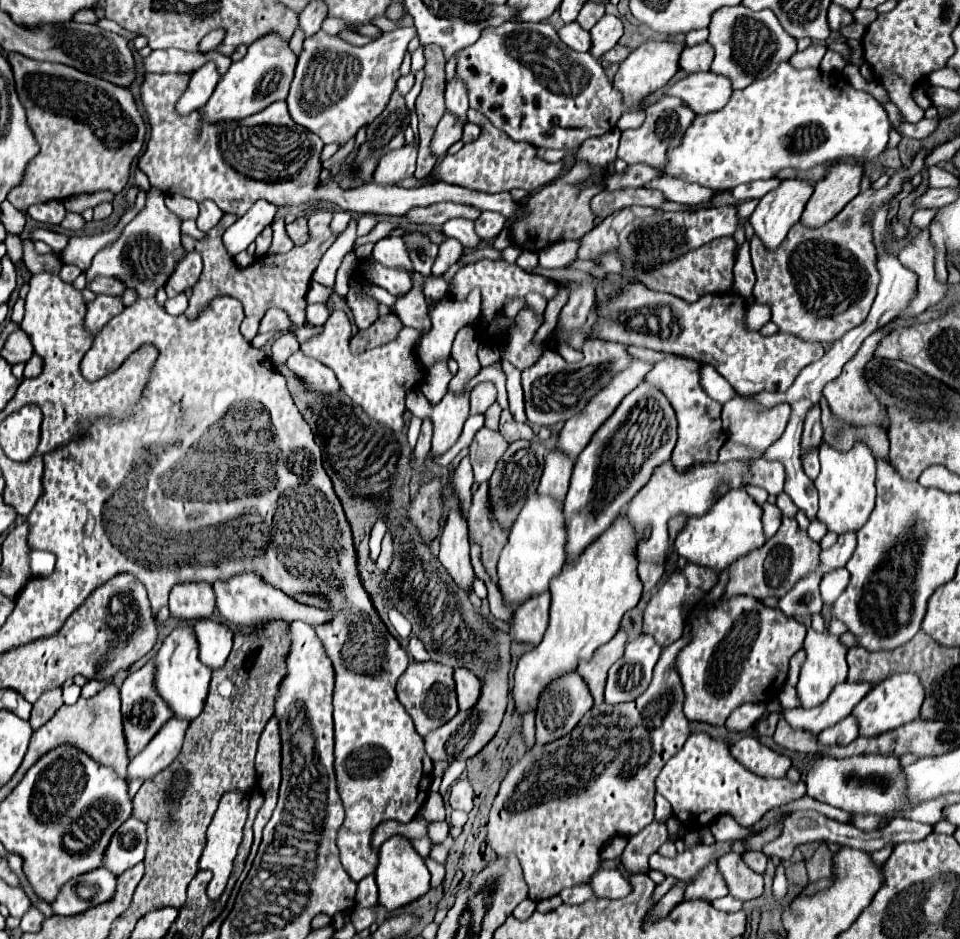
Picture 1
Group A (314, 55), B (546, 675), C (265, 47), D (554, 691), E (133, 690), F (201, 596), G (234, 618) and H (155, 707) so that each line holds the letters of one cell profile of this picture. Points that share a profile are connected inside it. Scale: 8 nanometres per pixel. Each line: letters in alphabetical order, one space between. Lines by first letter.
A
B
C
D
E H
F
G

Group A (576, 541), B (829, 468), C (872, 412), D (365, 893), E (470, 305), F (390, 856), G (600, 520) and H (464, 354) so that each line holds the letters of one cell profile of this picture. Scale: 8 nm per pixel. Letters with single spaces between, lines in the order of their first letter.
A G
B
C
D
E
F
H

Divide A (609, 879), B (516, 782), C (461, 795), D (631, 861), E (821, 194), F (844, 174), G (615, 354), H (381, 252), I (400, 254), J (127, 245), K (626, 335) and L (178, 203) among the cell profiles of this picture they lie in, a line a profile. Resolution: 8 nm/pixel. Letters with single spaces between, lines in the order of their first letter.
A
B
C
D
E F
G
H I
J
K
L

